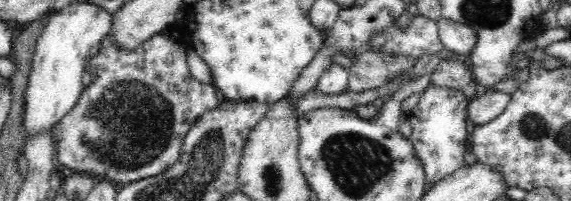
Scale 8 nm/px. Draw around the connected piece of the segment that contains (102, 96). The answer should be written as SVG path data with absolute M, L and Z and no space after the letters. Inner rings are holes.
M168 32L151 36L134 50L116 44L111 36L100 40L99 52L88 58L87 71L92 82L85 85L78 102L63 116L51 132L56 144L56 156L62 166L73 173L90 175L97 182L129 185L137 180L170 169L180 158L186 134L205 113L219 106L216 88L196 80L187 63L188 45L184 45Z

